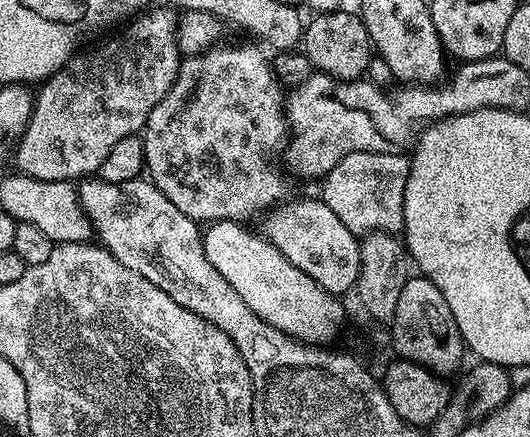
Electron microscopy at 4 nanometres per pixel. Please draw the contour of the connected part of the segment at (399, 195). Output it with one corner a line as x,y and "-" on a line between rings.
350,152
322,179
322,199
354,235
376,231
399,235
404,229
404,193
409,159
400,152

